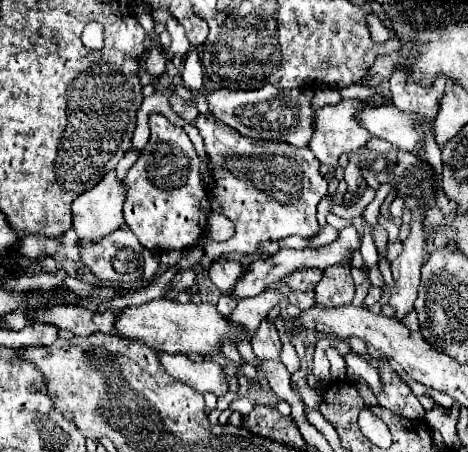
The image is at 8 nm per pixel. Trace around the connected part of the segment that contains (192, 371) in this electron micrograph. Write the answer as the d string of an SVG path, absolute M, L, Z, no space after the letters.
M160 352L160 362L166 368L170 376L176 380L188 384L200 394L212 392L218 398L228 394L230 388L230 378L224 374L222 366L212 362L212 360L202 360L202 362L192 362L184 354L166 354Z

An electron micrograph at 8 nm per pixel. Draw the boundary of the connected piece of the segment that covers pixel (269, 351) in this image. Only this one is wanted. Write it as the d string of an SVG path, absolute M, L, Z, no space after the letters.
M264 320L254 336L254 354L260 360L280 360L282 342L278 338L278 330L272 322Z

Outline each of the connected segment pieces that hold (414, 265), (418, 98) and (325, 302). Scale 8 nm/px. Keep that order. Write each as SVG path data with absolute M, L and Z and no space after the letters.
M412 218L412 232L404 242L402 254L392 262L394 286L390 288L388 304L394 308L394 318L402 322L408 312L414 310L420 284L420 268L424 258L426 234L422 230L422 218Z
M396 68L390 76L390 92L392 92L392 104L396 104L404 112L418 112L426 118L424 130L428 132L428 124L434 120L440 100L444 96L448 76L438 76L436 84L432 88L424 88L422 84L416 84L404 68Z
M338 264L324 270L322 280L314 288L316 306L338 308L346 306L354 298L354 280L350 274L350 264Z

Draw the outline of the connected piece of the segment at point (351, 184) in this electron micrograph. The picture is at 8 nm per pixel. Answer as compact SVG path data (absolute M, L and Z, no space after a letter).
M348 162L348 166L344 168L344 180L346 180L346 184L348 184L348 190L352 190L352 192L356 194L358 184L364 180L364 178L360 176L360 168L358 168L358 164Z

